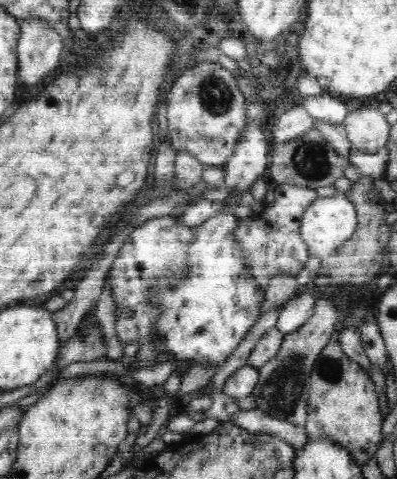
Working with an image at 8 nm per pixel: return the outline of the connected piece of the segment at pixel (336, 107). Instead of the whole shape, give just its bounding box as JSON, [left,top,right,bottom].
[302,94,352,125]

